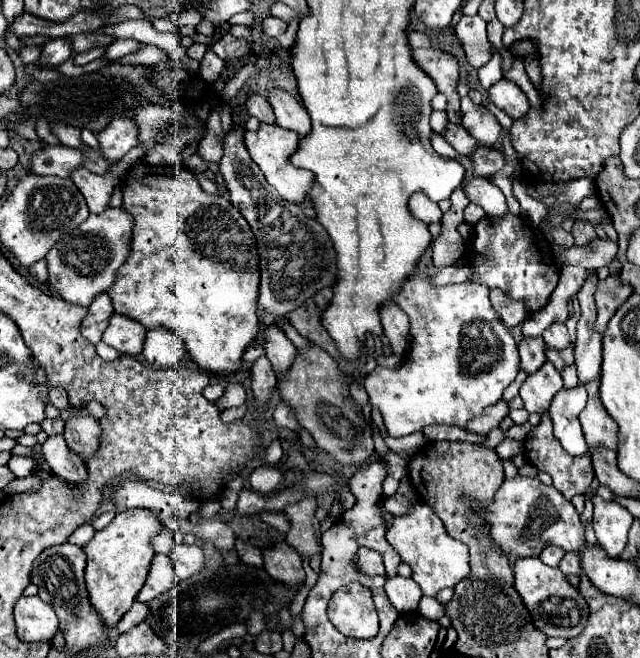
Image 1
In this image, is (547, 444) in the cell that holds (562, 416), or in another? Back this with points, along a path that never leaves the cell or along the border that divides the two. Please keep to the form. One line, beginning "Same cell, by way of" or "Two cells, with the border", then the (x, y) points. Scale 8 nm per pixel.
Two cells, with the border (548, 412), (552, 419), (553, 433), (569, 455), (583, 456), (589, 451)

